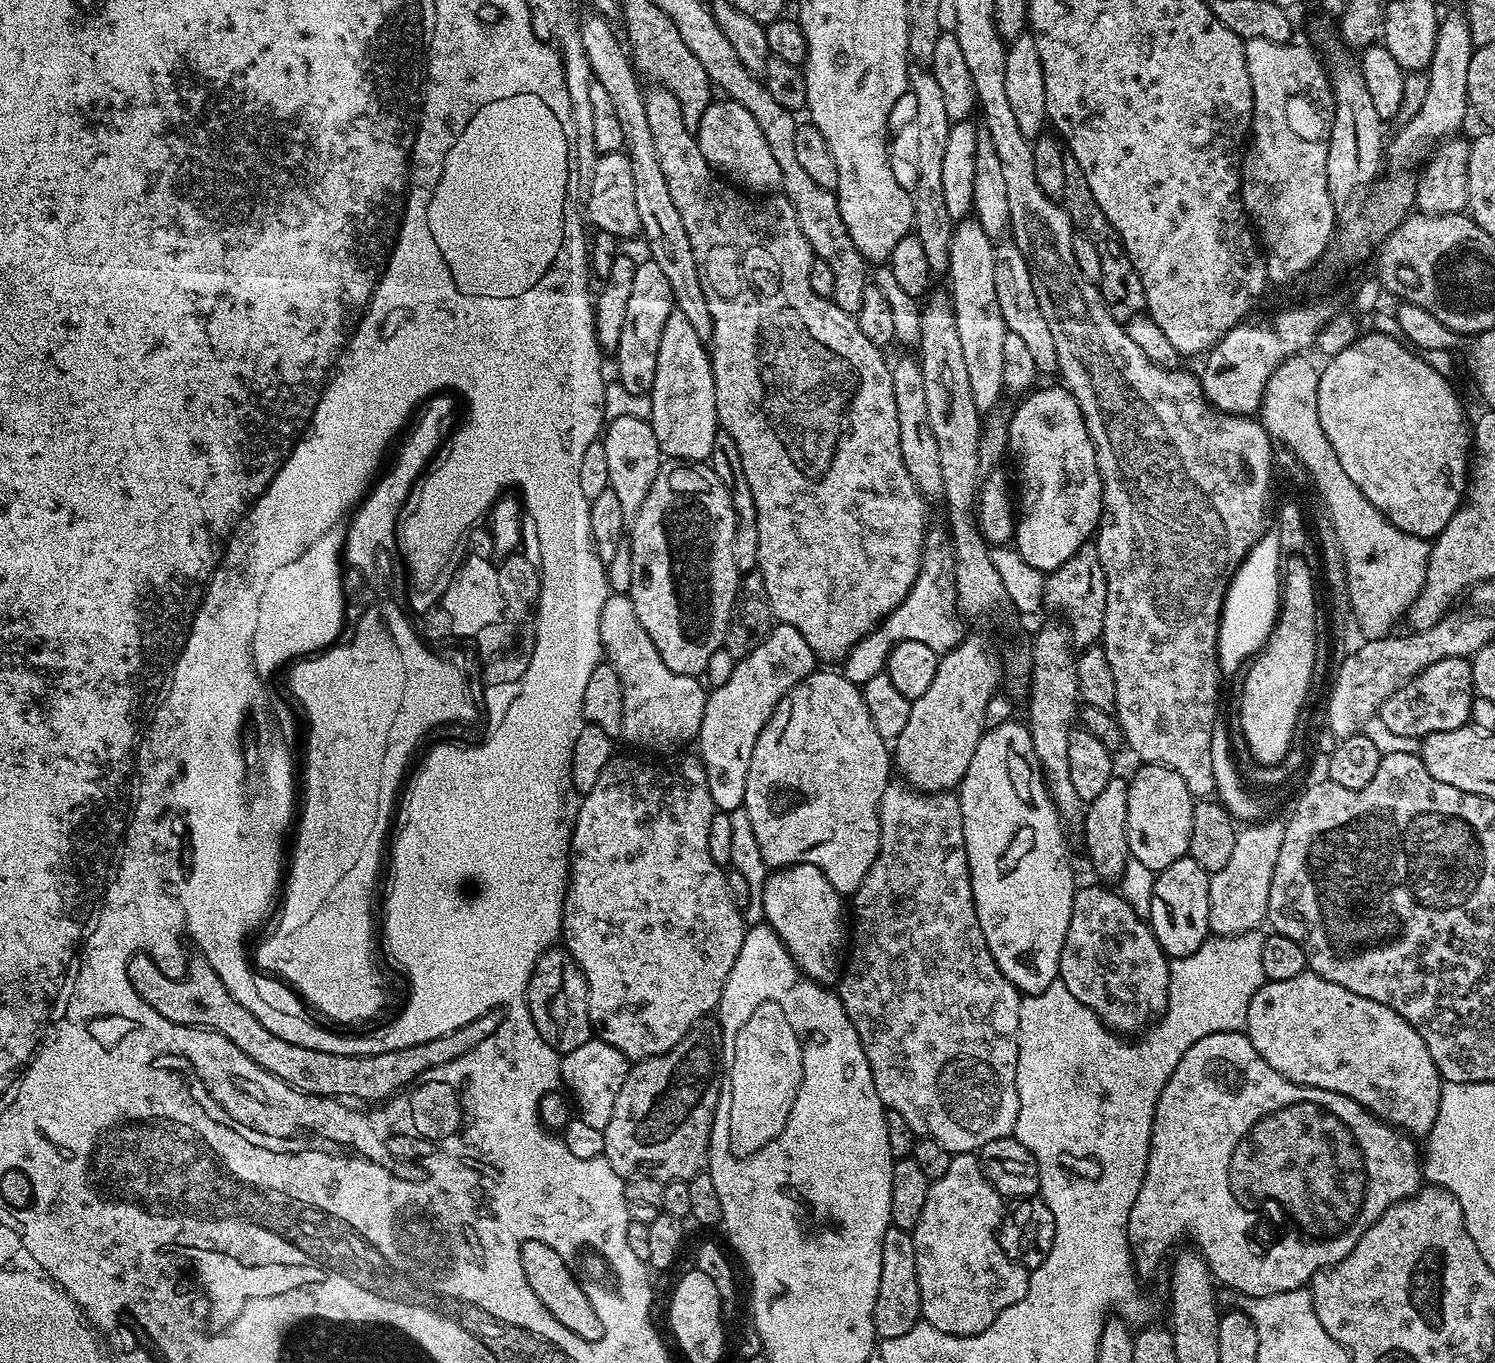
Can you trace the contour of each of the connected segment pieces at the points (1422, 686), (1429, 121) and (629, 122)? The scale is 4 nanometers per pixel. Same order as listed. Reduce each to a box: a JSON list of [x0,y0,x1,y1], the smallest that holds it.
[[1378,656,1472,738],[1386,11,1474,166],[580,14,712,342]]

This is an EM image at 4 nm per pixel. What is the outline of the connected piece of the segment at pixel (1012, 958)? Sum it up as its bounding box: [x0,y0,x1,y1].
[958,719,1078,996]

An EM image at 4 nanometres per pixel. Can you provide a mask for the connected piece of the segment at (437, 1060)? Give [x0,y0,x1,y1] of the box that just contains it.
[252,1028,462,1098]

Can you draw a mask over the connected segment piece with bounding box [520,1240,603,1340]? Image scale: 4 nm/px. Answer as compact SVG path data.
M527 1240L520 1248L520 1257L522 1258L522 1274L526 1274L526 1282L534 1294L538 1294L542 1306L554 1314L566 1330L573 1332L578 1338L588 1340L600 1340L603 1338L602 1322L598 1320L594 1306L593 1297L587 1292L578 1281L572 1277L572 1272L568 1269L569 1261L557 1250L552 1249L545 1242L537 1240Z

